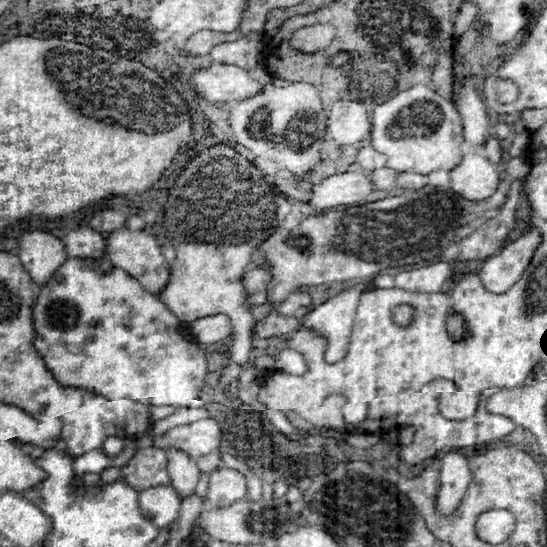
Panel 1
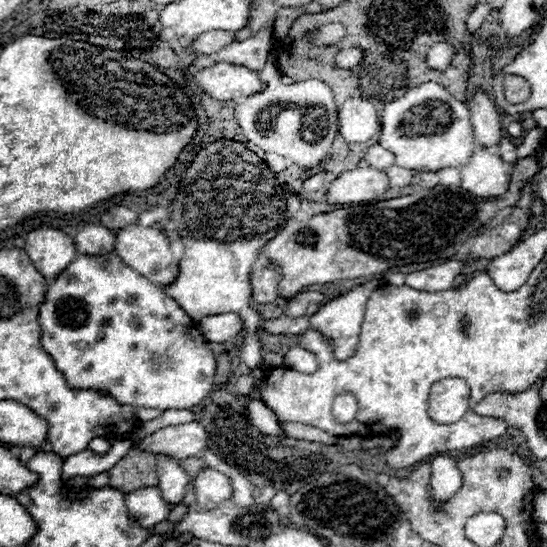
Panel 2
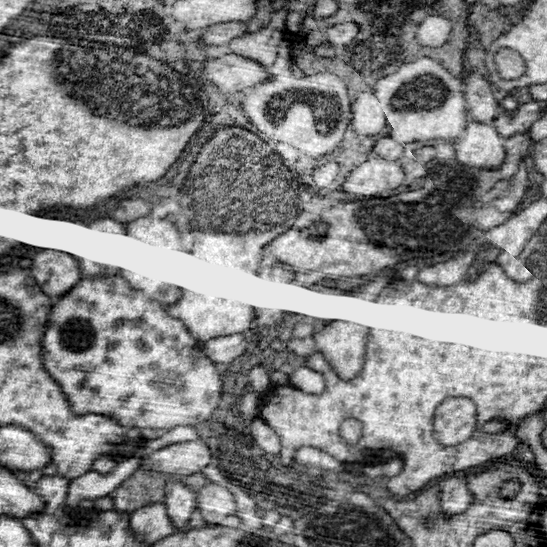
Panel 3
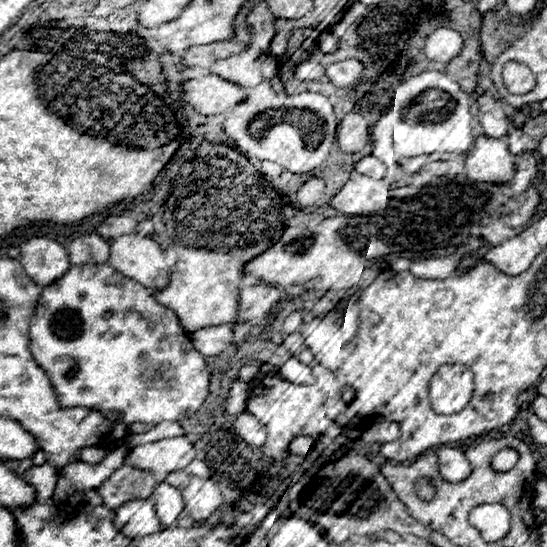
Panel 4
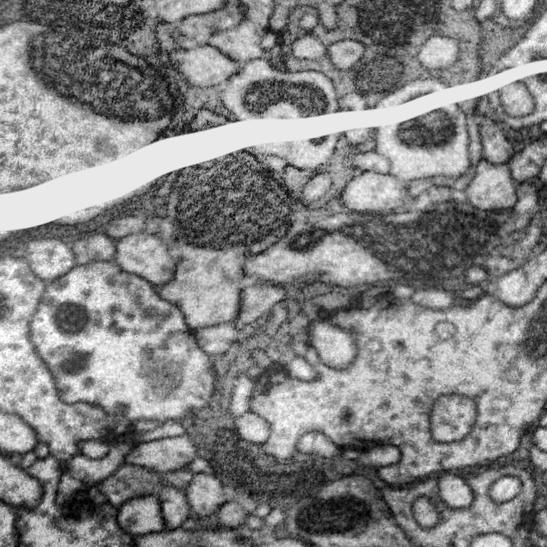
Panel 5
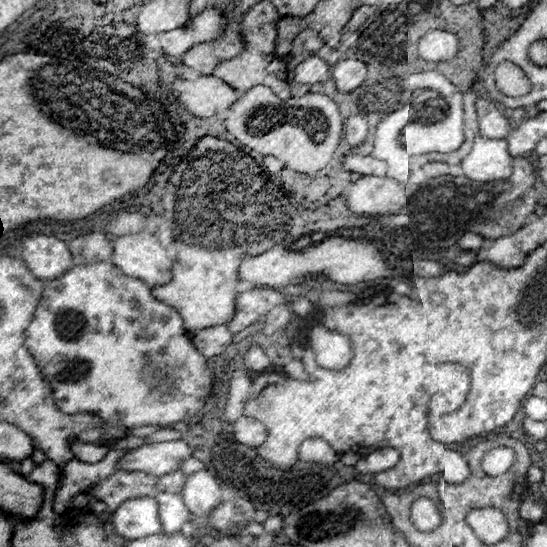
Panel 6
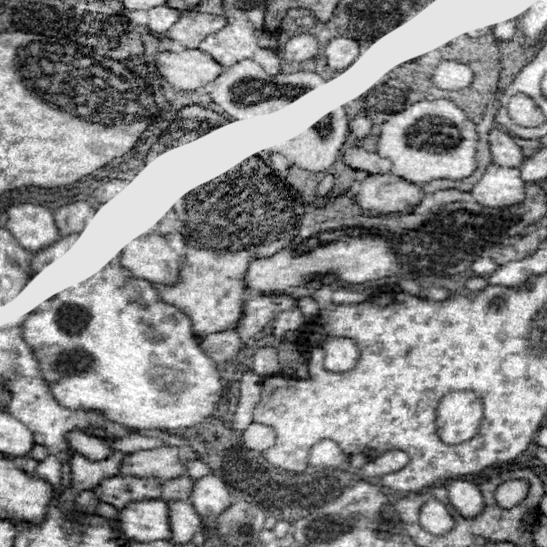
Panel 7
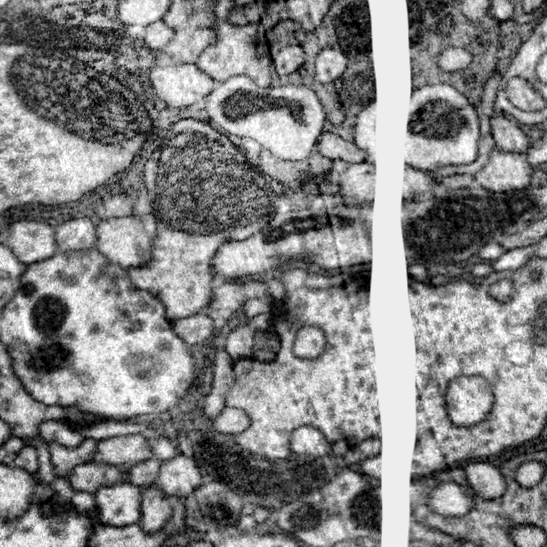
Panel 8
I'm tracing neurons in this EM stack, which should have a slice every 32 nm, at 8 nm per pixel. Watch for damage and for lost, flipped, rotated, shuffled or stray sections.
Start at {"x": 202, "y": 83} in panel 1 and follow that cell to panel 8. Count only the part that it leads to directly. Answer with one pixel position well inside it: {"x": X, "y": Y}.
{"x": 182, "y": 86}

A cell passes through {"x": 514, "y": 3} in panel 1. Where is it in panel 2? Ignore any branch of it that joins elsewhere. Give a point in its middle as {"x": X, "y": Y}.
{"x": 522, "y": 9}

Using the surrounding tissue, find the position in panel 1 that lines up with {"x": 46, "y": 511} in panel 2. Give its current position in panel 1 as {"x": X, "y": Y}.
{"x": 57, "y": 509}

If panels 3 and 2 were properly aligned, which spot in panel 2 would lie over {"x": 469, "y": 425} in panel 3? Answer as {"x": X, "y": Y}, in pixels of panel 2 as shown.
{"x": 462, "y": 406}

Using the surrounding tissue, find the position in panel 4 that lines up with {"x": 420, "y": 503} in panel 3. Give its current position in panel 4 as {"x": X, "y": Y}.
{"x": 416, "y": 469}

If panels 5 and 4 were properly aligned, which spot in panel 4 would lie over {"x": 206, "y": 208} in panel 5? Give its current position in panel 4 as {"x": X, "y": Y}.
{"x": 200, "y": 209}

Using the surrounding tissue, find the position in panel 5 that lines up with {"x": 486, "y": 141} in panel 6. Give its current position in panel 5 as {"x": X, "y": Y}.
{"x": 491, "y": 166}

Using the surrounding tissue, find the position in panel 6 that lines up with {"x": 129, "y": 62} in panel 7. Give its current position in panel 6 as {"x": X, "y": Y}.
{"x": 140, "y": 88}

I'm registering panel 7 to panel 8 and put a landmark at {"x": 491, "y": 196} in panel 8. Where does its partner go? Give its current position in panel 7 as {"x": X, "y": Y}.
{"x": 485, "y": 210}

